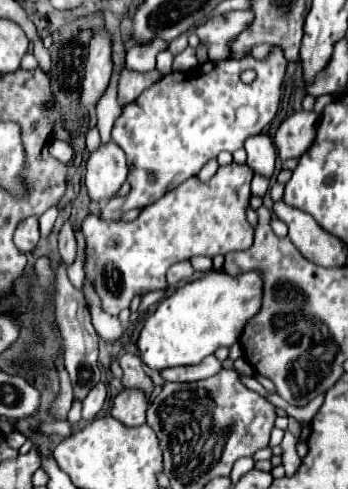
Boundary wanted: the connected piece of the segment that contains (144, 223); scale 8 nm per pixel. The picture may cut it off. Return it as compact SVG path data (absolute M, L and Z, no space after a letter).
M231 163L219 167L207 183L201 183L197 177L183 181L161 199L147 205L131 223L111 223L89 215L83 221L89 253L87 279L95 285L103 309L111 315L119 315L121 309L129 307L135 295L165 289L165 273L173 263L187 261L195 255L213 257L251 247L253 227L245 219L251 197L251 177L251 167Z

